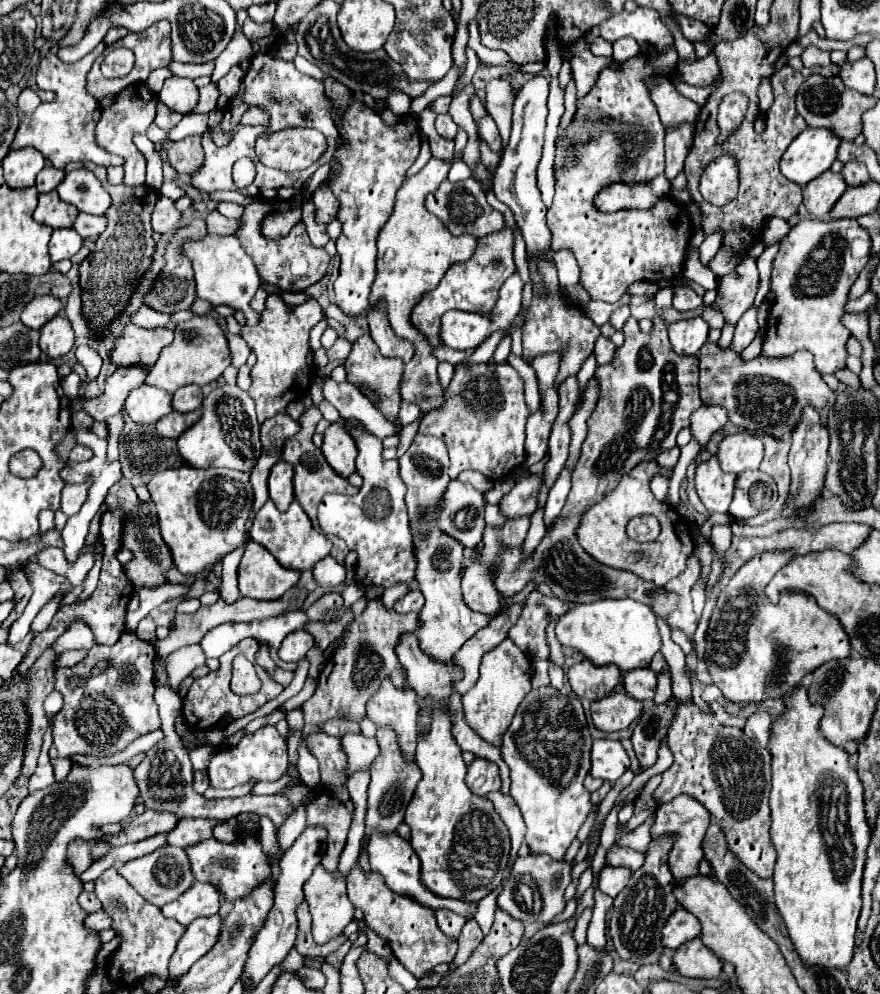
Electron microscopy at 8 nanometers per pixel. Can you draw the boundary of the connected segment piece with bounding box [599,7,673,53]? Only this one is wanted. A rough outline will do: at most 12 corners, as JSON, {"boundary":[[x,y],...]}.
{"boundary":[[649,7],[621,11],[601,23],[611,43],[631,35],[659,53],[673,47],[671,31]]}

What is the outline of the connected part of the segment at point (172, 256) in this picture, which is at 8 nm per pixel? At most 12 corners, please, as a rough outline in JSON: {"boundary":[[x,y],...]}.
{"boundary":[[197,217],[175,229],[165,267],[143,303],[159,313],[191,309],[191,261],[179,255],[181,237],[207,233]]}

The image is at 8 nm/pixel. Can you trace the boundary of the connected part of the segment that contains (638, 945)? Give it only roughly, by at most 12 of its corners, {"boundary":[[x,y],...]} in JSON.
{"boundary":[[659,835],[615,897],[609,935],[625,961],[657,963],[679,905]]}

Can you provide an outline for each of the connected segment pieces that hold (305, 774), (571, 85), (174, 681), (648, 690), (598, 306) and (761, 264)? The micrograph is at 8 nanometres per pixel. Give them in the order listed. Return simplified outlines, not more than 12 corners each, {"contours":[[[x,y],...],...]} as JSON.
{"contours":[[[299,747],[299,773],[307,787],[319,783],[319,765]],[[572,78],[564,94],[565,113],[561,121],[569,123],[575,113],[576,90]],[[187,645],[165,657],[163,667],[170,685],[179,683],[205,655],[199,645]],[[643,667],[623,675],[623,685],[637,701],[655,697],[657,673]],[[628,292],[609,304],[591,300],[585,314],[599,327],[609,322],[616,309],[629,305]],[[779,241],[765,247],[757,259],[761,283],[754,305],[759,306],[771,287],[771,267]]]}

